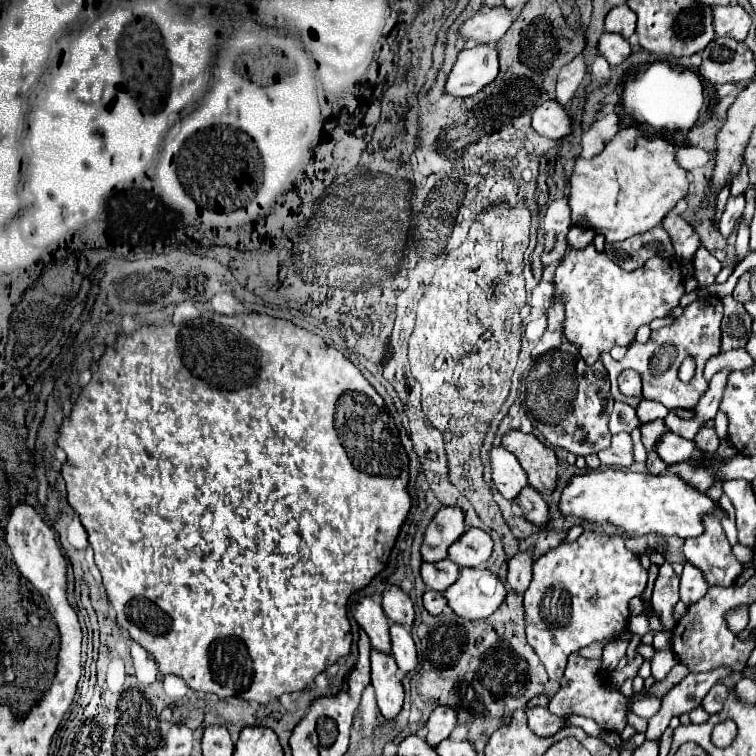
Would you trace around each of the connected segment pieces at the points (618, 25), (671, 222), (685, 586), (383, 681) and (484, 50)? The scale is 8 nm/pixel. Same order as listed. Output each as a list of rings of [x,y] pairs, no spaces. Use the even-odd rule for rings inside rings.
[[[627,5],[611,9],[605,17],[605,31],[619,33],[625,39],[629,39],[635,33],[635,13]]]
[[[669,213],[665,217],[663,229],[669,233],[673,241],[679,263],[689,263],[695,251],[701,247],[701,239],[695,233],[695,229],[681,215],[675,215],[675,213]]]
[[[687,561],[681,575],[681,601],[685,605],[693,605],[707,593],[707,589],[709,589],[709,583],[705,575]]]
[[[371,651],[371,685],[377,693],[377,705],[381,715],[391,721],[403,707],[403,685],[397,679],[397,663],[391,655]]]
[[[475,45],[467,47],[459,53],[457,63],[447,79],[447,93],[457,97],[469,97],[479,93],[485,85],[489,85],[499,73],[497,49],[491,45]]]

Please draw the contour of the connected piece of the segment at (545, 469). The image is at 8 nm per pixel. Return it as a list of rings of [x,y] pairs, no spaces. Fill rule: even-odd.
[[[509,431],[503,435],[501,443],[511,451],[529,477],[529,485],[539,493],[553,493],[557,487],[557,455],[553,449],[545,447],[535,435],[521,431]]]

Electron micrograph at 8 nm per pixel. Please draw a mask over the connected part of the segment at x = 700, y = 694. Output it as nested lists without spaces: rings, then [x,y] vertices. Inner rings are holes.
[[[719,667],[719,669],[703,671],[697,675],[687,675],[679,685],[675,685],[663,697],[663,705],[661,705],[659,713],[649,719],[649,727],[647,727],[645,737],[647,739],[659,739],[661,733],[669,727],[669,719],[673,715],[683,715],[683,713],[689,713],[691,709],[699,707],[699,703],[707,695],[707,691],[715,683],[725,679],[727,675],[731,675],[729,667]]]

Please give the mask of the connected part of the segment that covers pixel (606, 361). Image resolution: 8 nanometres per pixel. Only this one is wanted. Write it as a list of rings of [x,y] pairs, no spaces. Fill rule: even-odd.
[[[707,297],[707,299],[697,299],[691,305],[685,307],[683,317],[679,317],[673,325],[661,327],[657,331],[651,331],[651,337],[647,343],[637,343],[633,341],[623,357],[623,361],[613,361],[609,353],[601,355],[601,361],[605,365],[605,369],[609,371],[609,379],[611,379],[611,393],[615,401],[623,401],[631,407],[637,409],[641,399],[651,399],[651,401],[659,401],[663,403],[669,411],[673,409],[693,409],[693,405],[697,405],[701,393],[705,393],[707,389],[707,381],[703,377],[703,367],[707,363],[709,357],[719,355],[721,353],[721,319],[723,319],[723,303],[719,297]],[[691,355],[695,359],[695,375],[689,383],[681,381],[677,377],[677,369],[683,363],[683,359]],[[625,369],[635,369],[641,375],[643,381],[643,391],[641,397],[625,397],[619,387],[617,387],[617,377],[621,375],[621,371]]]

